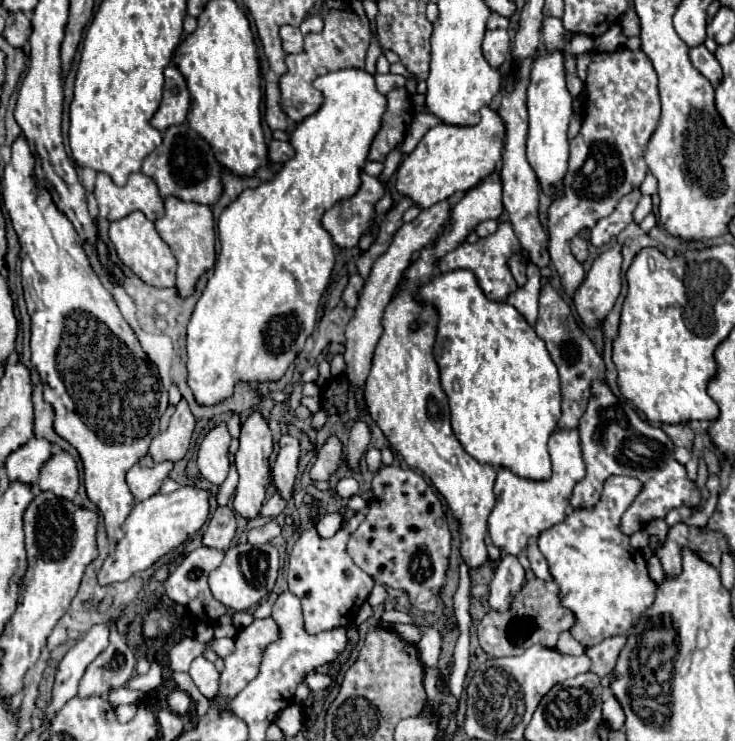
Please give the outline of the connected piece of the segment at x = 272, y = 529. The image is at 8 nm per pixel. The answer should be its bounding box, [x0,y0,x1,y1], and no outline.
[249,520,281,544]

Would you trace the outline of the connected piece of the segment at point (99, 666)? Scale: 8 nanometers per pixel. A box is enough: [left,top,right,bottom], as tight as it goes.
[79,626,137,696]

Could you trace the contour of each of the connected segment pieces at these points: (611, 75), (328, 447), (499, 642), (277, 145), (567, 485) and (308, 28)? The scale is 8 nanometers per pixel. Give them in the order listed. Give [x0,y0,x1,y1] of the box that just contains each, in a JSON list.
[[547,48,661,296],[311,436,343,482],[477,578,575,656],[269,140,295,164],[489,430,585,556],[299,14,323,34]]

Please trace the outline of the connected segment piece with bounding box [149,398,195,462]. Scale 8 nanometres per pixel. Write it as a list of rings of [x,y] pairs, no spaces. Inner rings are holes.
[[[181,398],[175,414],[169,420],[169,428],[165,432],[161,432],[151,442],[149,454],[155,458],[155,462],[163,462],[163,460],[177,462],[177,460],[181,460],[189,448],[193,428],[195,428],[195,416],[191,414],[187,400]]]

